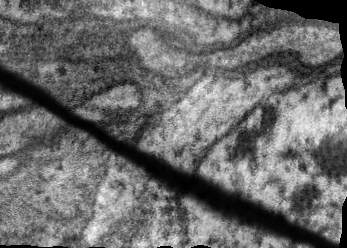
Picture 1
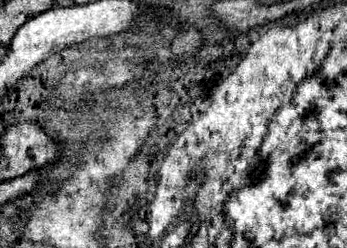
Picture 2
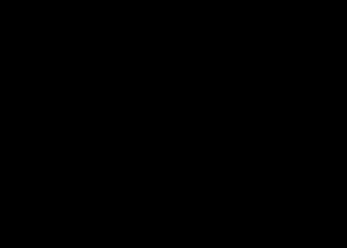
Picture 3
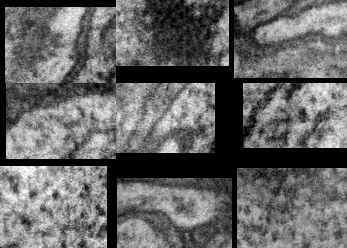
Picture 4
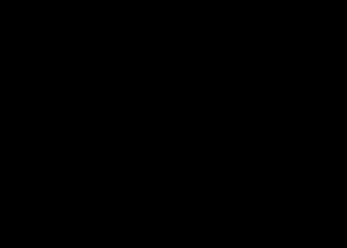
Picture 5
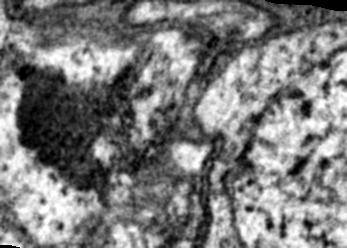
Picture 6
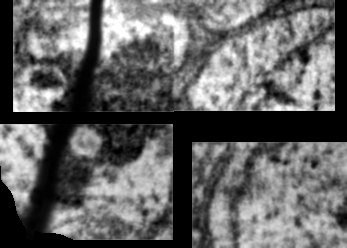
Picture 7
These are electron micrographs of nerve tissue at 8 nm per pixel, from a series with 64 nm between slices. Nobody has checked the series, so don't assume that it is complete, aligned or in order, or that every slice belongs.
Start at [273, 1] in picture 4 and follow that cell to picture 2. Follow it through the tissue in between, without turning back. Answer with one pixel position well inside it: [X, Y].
[17, 10]

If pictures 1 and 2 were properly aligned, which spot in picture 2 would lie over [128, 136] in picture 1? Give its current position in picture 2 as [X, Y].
[193, 110]

